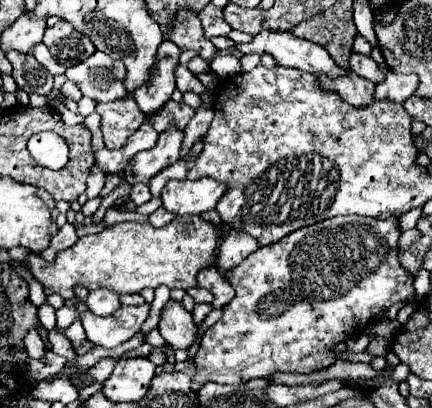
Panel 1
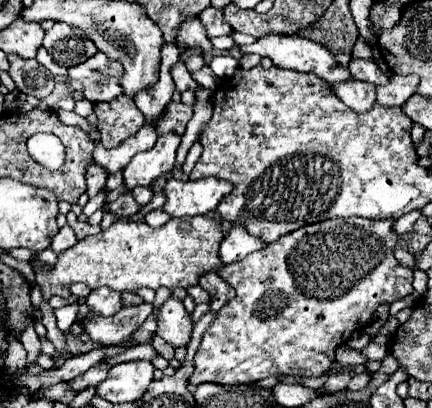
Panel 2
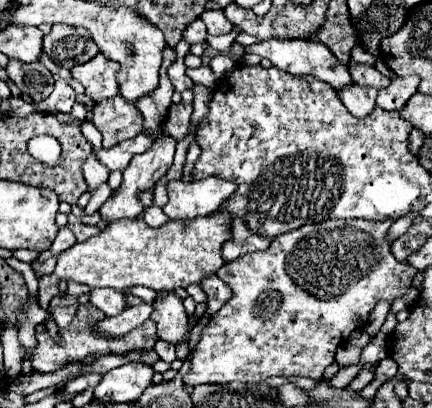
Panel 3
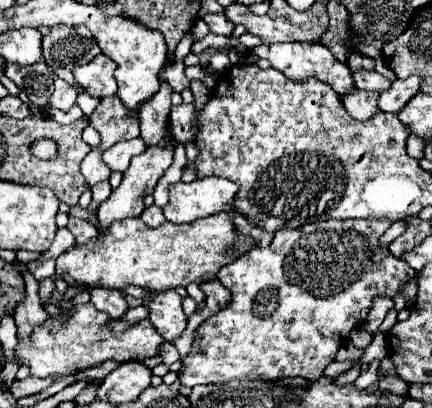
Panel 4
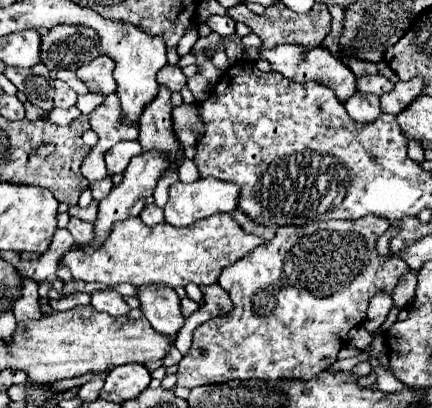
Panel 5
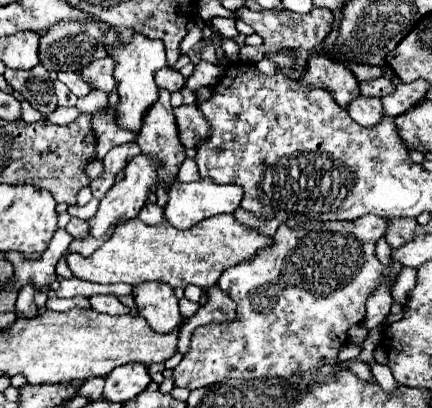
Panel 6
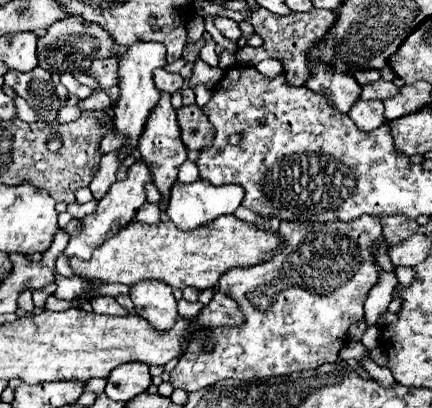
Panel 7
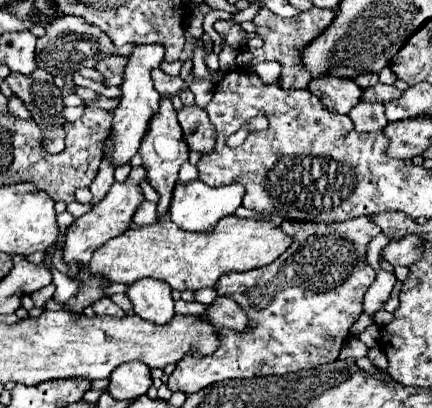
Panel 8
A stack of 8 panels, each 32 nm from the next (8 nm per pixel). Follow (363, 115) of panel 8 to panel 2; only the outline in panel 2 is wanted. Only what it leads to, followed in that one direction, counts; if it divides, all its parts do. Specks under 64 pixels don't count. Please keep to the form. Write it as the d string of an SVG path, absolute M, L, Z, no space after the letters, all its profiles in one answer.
M348 80L348 84L336 84L336 88L332 90L356 114L368 112L376 102L376 88L372 88L370 84L360 84L358 80Z

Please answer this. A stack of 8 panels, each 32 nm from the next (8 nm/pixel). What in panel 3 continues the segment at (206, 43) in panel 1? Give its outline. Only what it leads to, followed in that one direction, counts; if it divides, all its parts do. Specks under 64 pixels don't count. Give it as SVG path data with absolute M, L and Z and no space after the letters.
M200 18L194 20L194 22L184 30L184 38L186 38L190 44L204 42L204 40L206 40L206 24L204 24Z

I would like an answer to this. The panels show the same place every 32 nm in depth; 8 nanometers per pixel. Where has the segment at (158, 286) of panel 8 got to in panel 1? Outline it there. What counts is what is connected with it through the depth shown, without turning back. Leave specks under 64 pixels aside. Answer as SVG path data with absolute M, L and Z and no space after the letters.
M168 300L160 312L158 332L172 348L188 350L196 336L196 324L192 320L192 314L186 312L180 302Z

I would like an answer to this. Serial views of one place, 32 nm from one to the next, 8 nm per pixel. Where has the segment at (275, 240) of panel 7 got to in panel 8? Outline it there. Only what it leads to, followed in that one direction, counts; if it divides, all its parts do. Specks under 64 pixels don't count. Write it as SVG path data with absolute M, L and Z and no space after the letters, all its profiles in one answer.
M226 216L210 234L188 232L172 220L154 222L144 228L130 228L114 240L100 246L84 272L100 272L110 282L132 284L140 278L156 278L170 284L172 290L200 290L214 286L222 274L248 272L272 264L290 244L292 236L284 234L280 226L268 220Z

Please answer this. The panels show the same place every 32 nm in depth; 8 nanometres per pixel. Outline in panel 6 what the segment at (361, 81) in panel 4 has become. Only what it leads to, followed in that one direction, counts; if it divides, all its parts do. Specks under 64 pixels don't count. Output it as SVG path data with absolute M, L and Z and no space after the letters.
M384 78L360 82L360 94L362 94L362 96L376 96L376 98L382 98L382 96L392 94L394 90L396 90L396 86L394 86L390 80L384 80Z

